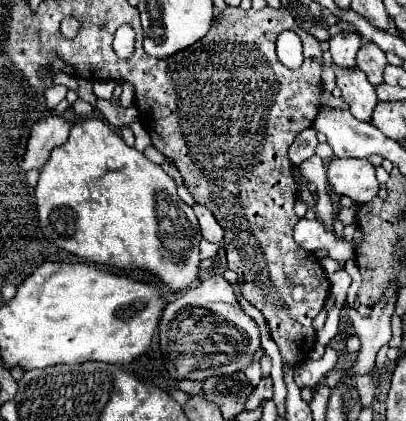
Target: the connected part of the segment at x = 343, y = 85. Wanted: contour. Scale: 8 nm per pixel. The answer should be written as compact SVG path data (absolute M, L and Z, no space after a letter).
M336 65L334 71L336 71L336 85L340 87L344 101L350 105L350 113L360 121L370 123L378 97L366 75L360 69L340 69Z

